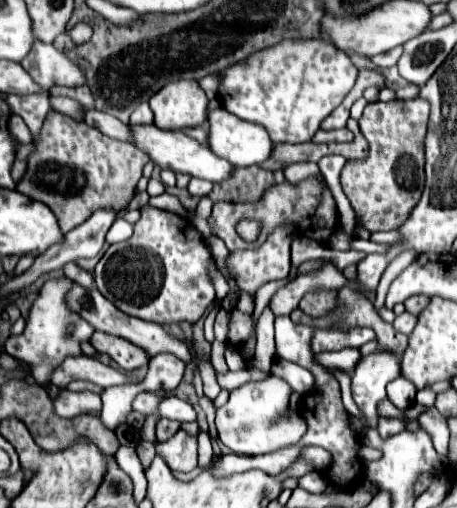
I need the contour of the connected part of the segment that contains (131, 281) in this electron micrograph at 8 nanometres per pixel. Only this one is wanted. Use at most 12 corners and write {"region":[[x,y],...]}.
{"region":[[152,205],[96,265],[128,315],[196,323],[216,299],[188,219]]}

